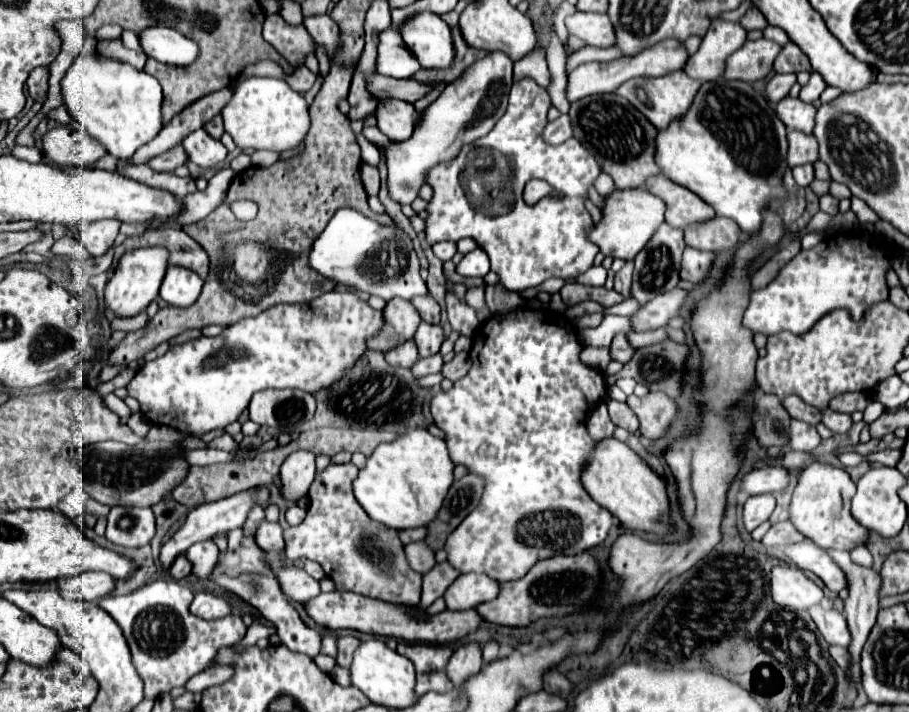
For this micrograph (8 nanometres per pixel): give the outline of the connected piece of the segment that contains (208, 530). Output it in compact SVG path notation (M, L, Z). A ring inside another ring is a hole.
M257 488L257 490L245 490L245 492L239 492L239 494L233 494L229 498L221 498L217 502L209 502L209 504L201 504L197 508L193 508L189 514L187 514L187 520L179 526L179 530L169 538L169 542L163 544L161 548L161 556L159 556L159 562L163 566L163 570L167 570L173 560L183 554L191 544L195 542L201 542L201 540L207 540L209 536L217 534L217 532L225 532L225 530L231 530L231 528L239 528L245 518L247 518L247 512L259 504L259 502L265 502L269 498L269 492L265 488Z

